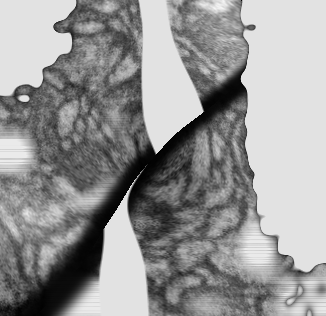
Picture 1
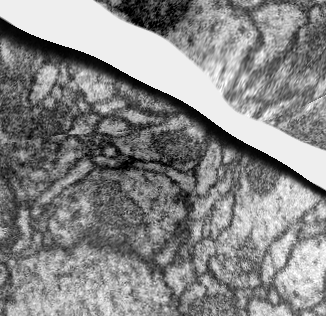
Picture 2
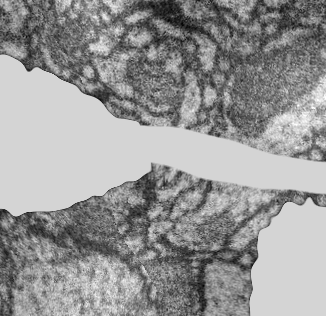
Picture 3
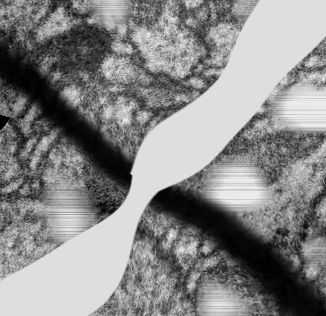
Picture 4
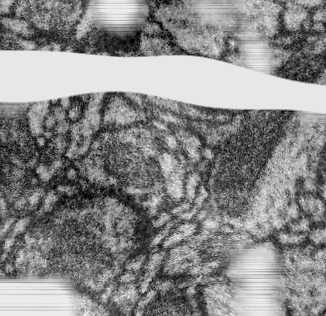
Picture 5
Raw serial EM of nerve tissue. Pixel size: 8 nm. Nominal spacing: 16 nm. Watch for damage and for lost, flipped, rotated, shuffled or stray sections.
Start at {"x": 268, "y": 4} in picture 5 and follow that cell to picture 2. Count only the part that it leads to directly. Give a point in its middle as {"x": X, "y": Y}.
{"x": 280, "y": 21}

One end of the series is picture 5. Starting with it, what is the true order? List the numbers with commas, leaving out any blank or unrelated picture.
5, 4, 1, 3, 2

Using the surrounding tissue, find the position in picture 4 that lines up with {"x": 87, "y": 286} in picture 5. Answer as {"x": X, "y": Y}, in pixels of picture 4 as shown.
{"x": 147, "y": 227}

